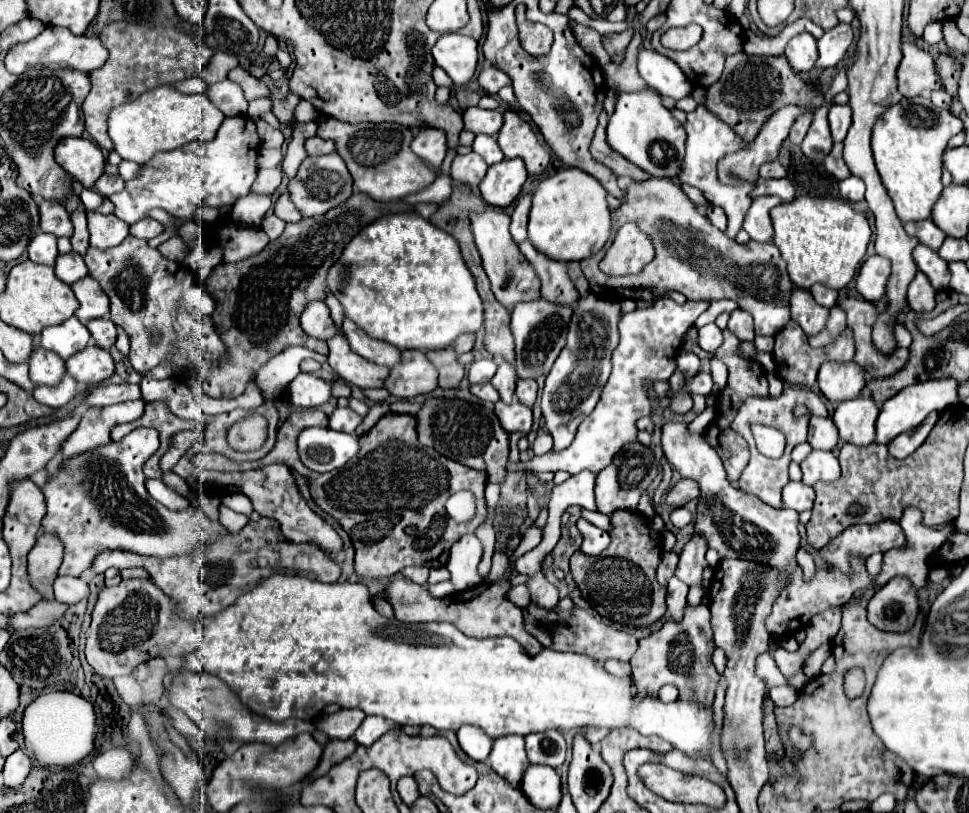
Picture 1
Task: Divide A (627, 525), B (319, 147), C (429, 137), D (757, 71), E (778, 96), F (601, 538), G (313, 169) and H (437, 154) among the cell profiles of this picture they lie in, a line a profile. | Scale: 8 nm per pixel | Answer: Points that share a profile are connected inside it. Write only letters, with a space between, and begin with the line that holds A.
A
B
C H
D E
F
G

